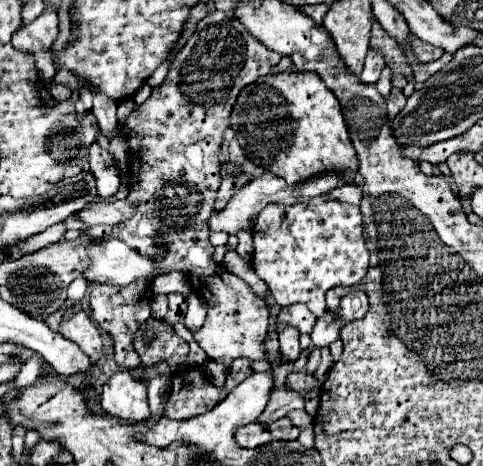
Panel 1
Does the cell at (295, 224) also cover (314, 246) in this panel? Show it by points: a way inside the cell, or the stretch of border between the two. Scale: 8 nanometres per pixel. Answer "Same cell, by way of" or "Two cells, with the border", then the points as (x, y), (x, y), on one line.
Same cell, by way of (303, 233)

